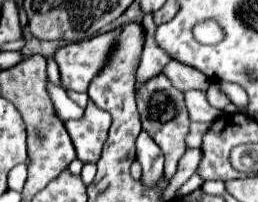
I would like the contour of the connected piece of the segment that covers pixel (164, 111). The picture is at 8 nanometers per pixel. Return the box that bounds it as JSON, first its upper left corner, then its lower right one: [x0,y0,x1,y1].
[136,75,190,181]

